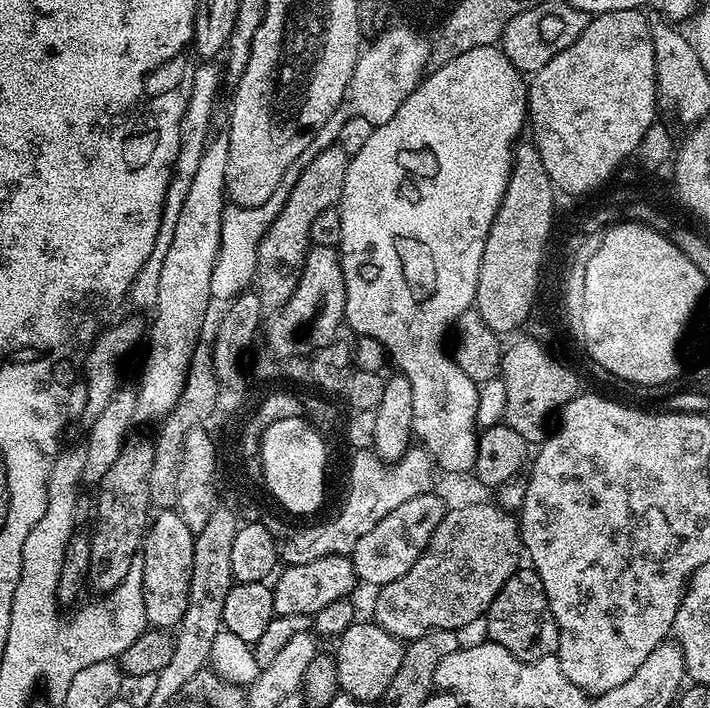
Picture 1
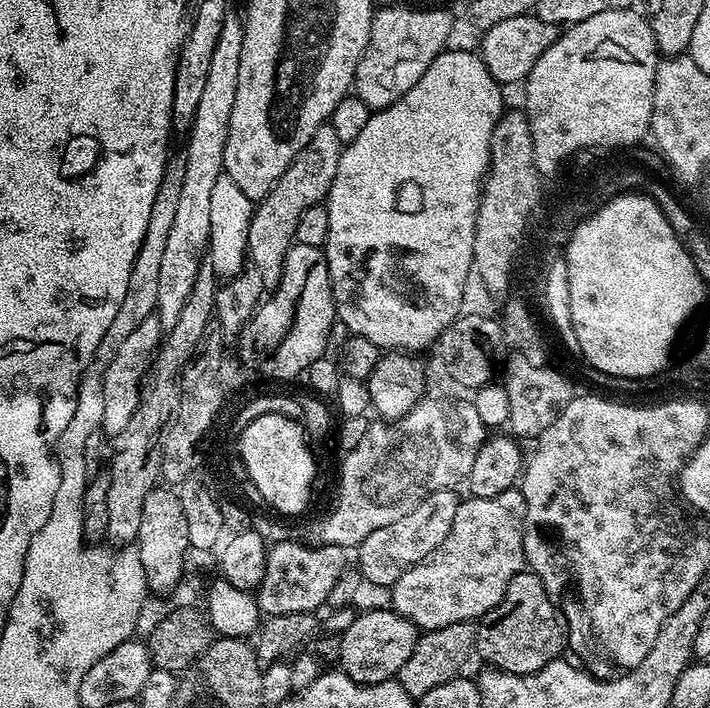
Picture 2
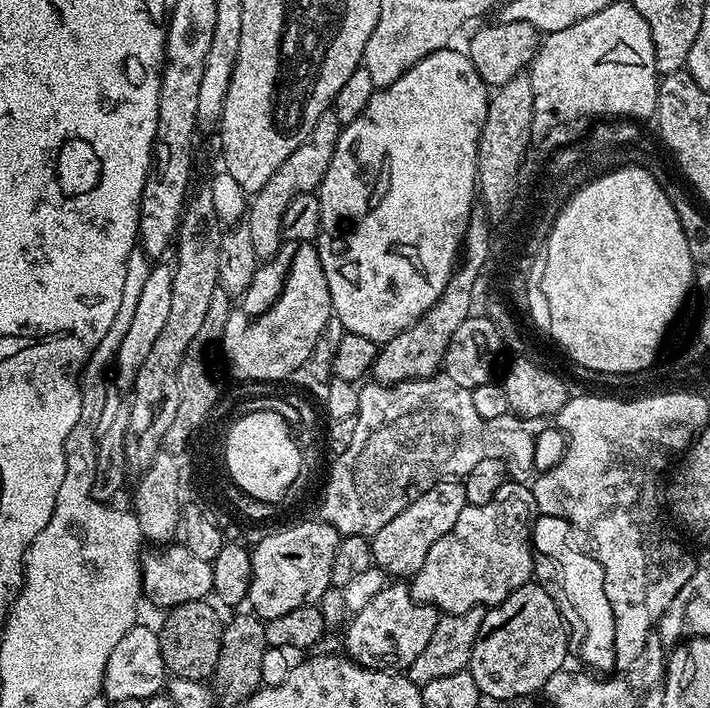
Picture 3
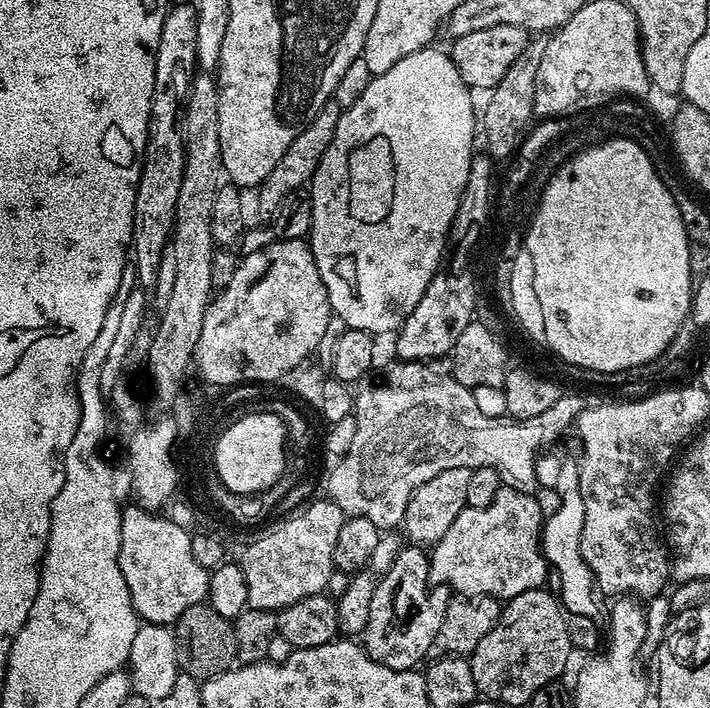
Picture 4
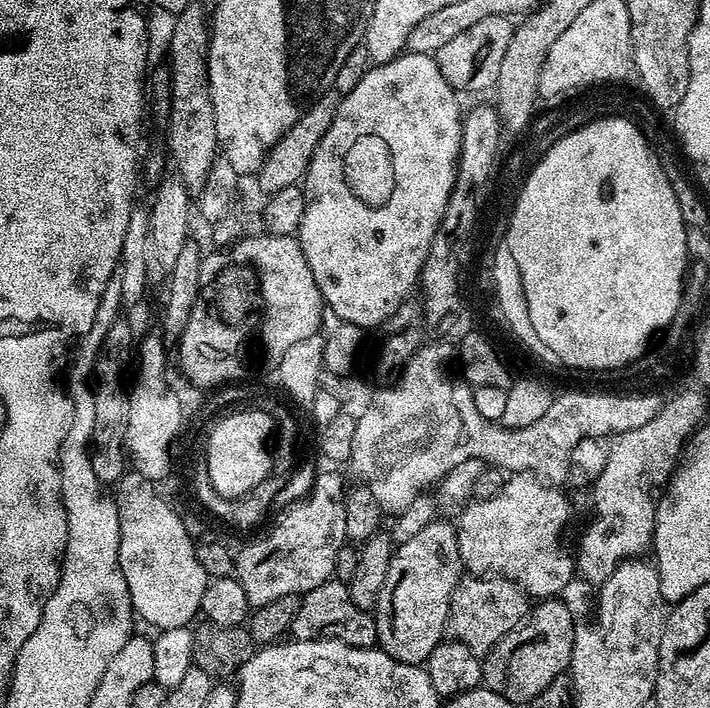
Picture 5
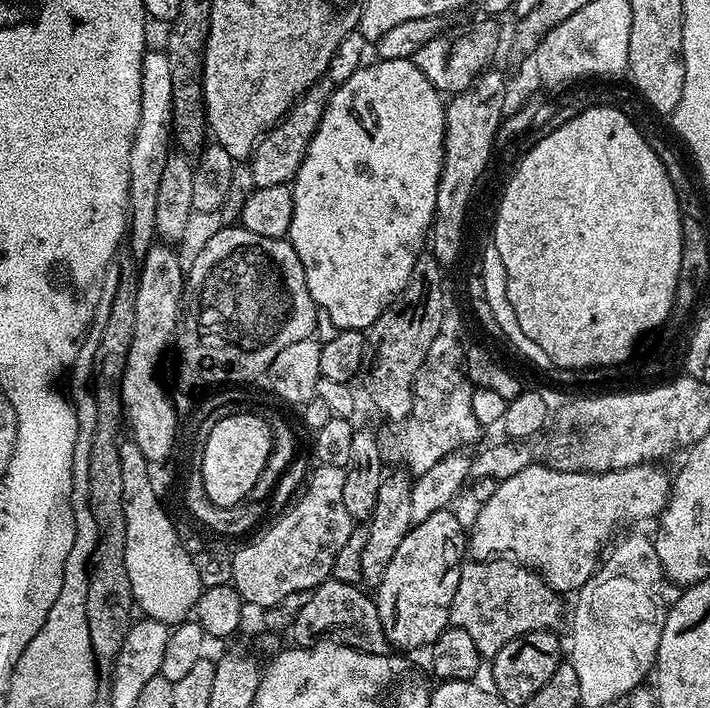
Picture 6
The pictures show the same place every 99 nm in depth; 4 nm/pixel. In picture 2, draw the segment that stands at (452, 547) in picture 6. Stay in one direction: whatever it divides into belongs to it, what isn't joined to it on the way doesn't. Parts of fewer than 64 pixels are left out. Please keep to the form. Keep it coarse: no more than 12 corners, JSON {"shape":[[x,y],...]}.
{"shape":[[391,607],[361,611],[340,634],[339,671],[391,680],[421,633]]}

